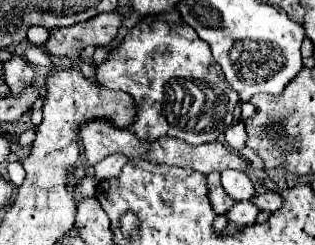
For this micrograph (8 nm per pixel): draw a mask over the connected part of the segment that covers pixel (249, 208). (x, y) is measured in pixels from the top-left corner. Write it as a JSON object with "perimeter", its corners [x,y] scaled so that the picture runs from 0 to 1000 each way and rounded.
{"perimeter":[[[790,816],[790,824],[752,824],[752,833],[721,865],[727,898],[733,898],[733,906],[752,906],[752,914],[765,914],[765,922],[810,914],[816,873],[822,873],[822,857],[816,857],[816,841],[803,841],[797,816]]]}

